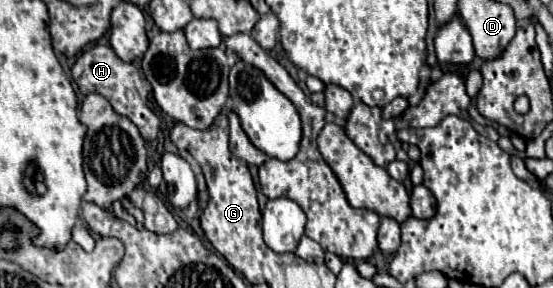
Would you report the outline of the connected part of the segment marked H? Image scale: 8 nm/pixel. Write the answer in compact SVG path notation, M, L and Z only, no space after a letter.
M93 45L93 47L85 49L85 51L77 57L77 61L75 61L73 69L71 69L71 75L75 77L75 83L79 85L79 91L81 91L83 95L99 93L99 95L103 95L103 97L111 103L111 107L113 107L119 115L131 119L131 121L137 125L137 129L139 129L139 133L141 133L141 137L143 137L145 143L149 143L149 141L153 141L153 139L157 137L157 133L159 133L159 119L157 119L157 115L147 107L147 101L149 101L147 97L149 97L149 93L151 93L149 81L141 75L141 71L139 71L133 63L121 61L121 59L113 53L111 47Z

